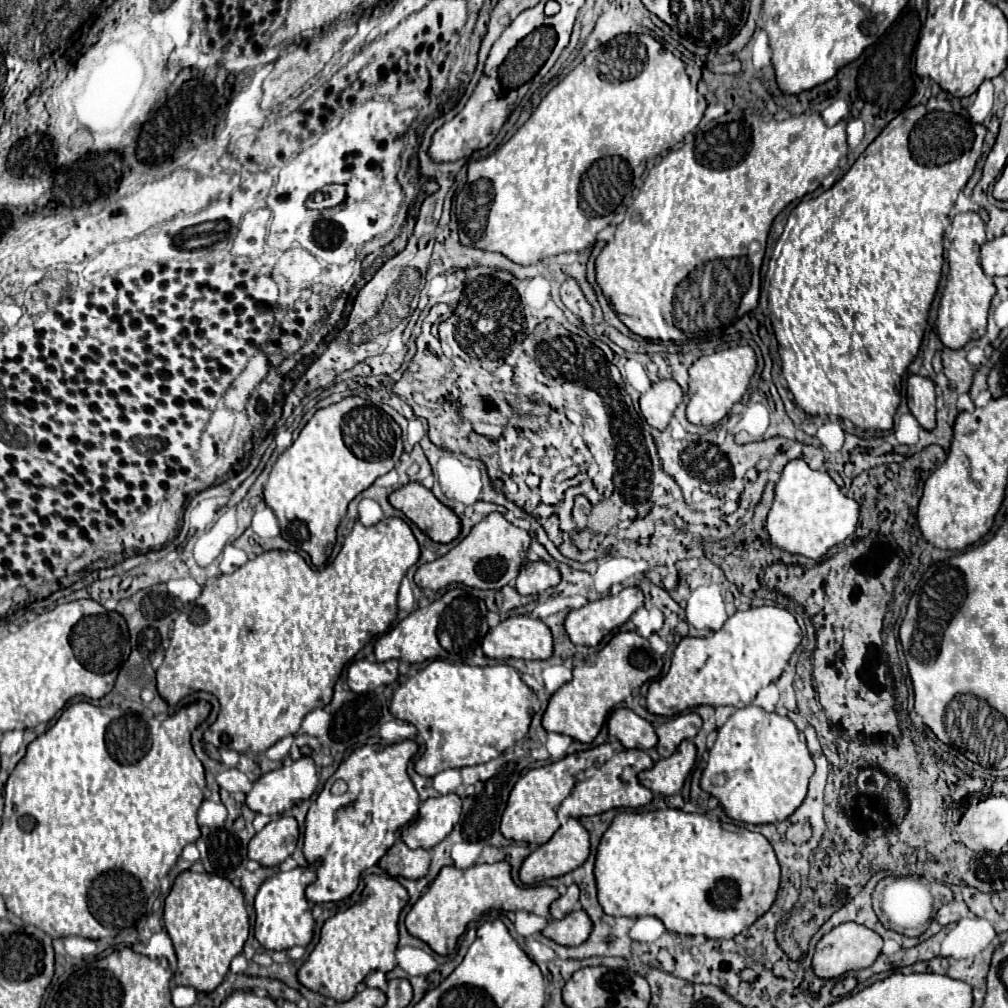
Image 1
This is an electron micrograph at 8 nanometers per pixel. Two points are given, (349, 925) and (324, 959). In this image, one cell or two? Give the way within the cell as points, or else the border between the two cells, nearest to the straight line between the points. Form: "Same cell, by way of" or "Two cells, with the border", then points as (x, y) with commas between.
Same cell, by way of (329, 926)

